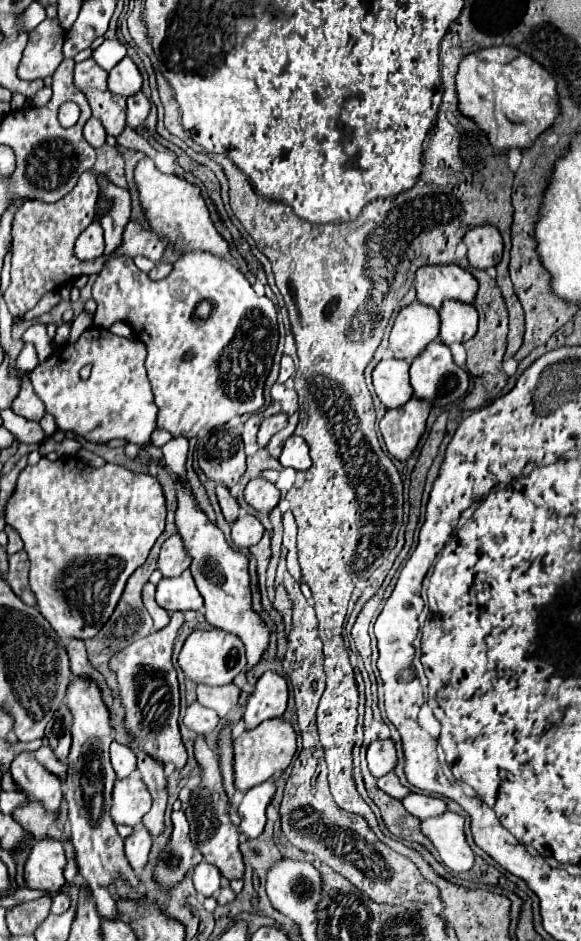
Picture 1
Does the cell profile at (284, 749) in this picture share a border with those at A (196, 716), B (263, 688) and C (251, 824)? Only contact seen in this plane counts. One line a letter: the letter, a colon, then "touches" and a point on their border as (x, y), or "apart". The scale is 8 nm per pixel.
A: apart
B: touches (263, 721)
C: touches (256, 785)

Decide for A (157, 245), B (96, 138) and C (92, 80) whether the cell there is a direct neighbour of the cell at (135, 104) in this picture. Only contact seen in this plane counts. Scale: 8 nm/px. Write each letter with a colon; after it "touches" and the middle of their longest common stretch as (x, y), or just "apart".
A: apart
B: apart
C: touches (125, 113)

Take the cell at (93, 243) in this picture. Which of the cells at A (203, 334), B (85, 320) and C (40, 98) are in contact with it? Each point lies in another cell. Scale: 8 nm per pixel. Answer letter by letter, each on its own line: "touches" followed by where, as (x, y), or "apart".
A: touches (103, 237)
B: apart
C: apart

